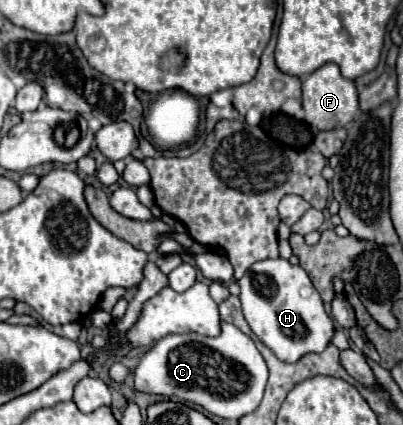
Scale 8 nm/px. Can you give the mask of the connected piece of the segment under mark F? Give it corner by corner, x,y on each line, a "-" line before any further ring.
324,64
302,82
302,106
306,112
306,122
316,130
334,130
346,126
358,110
358,94
352,80
340,74
336,64

